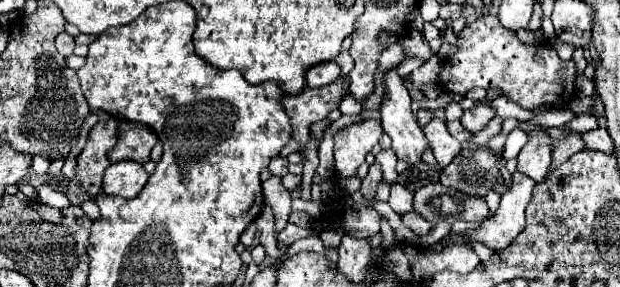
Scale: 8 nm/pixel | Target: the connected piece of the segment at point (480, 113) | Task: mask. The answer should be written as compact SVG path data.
M479 103L477 107L465 111L461 123L463 123L463 127L469 129L471 133L477 133L477 131L481 131L495 115L497 115L497 113L495 113L493 107L489 107L487 103Z

